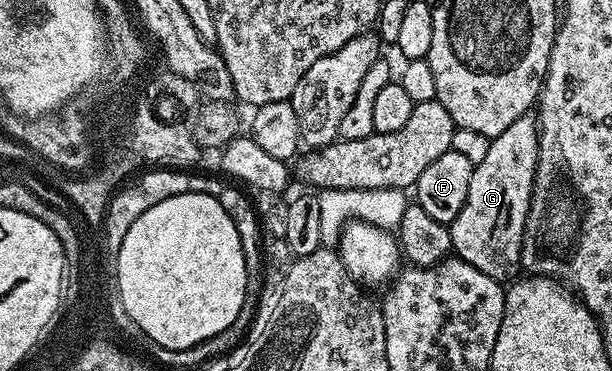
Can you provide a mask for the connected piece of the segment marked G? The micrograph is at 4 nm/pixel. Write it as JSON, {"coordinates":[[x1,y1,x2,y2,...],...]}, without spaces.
{"coordinates":[[526,114,511,122,503,134,490,139,483,162,479,162,471,174,467,202,449,225,456,259,475,266,475,270,483,270,483,274,498,282,508,281,521,262,523,230,537,169,538,131,536,119]]}

